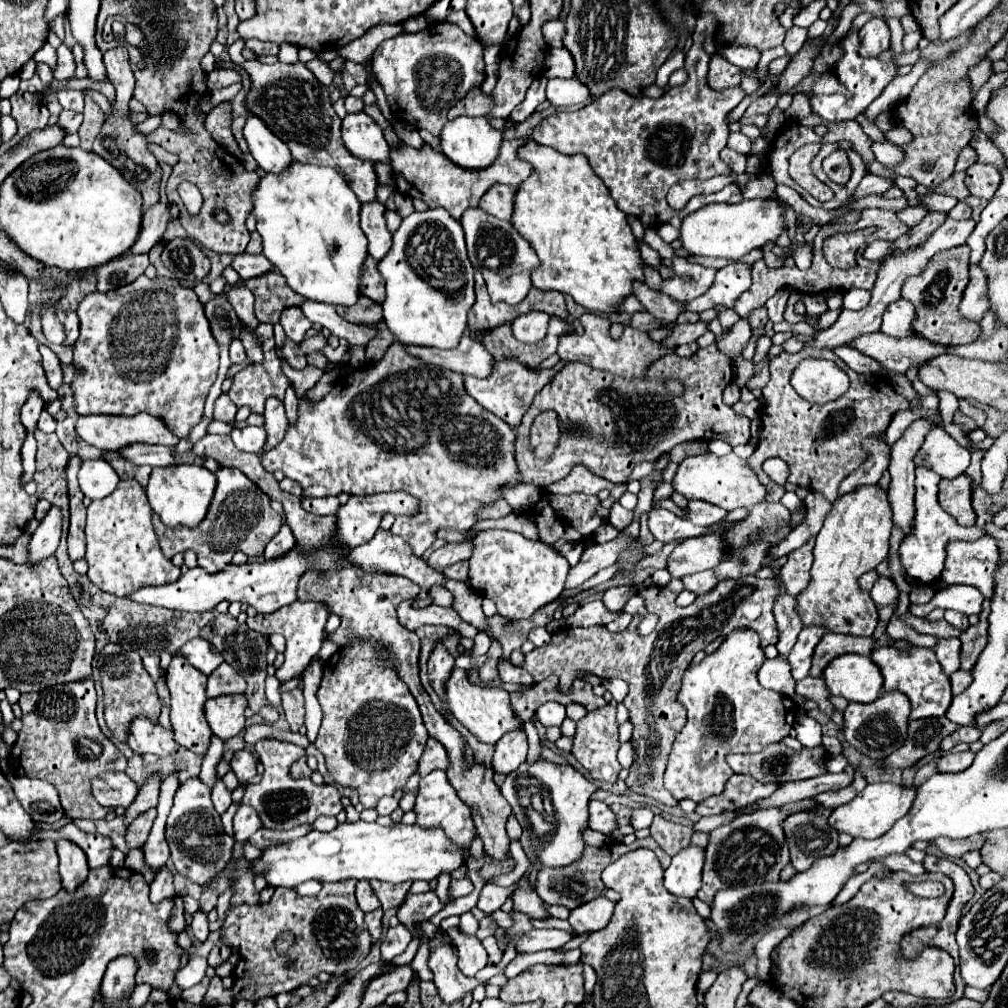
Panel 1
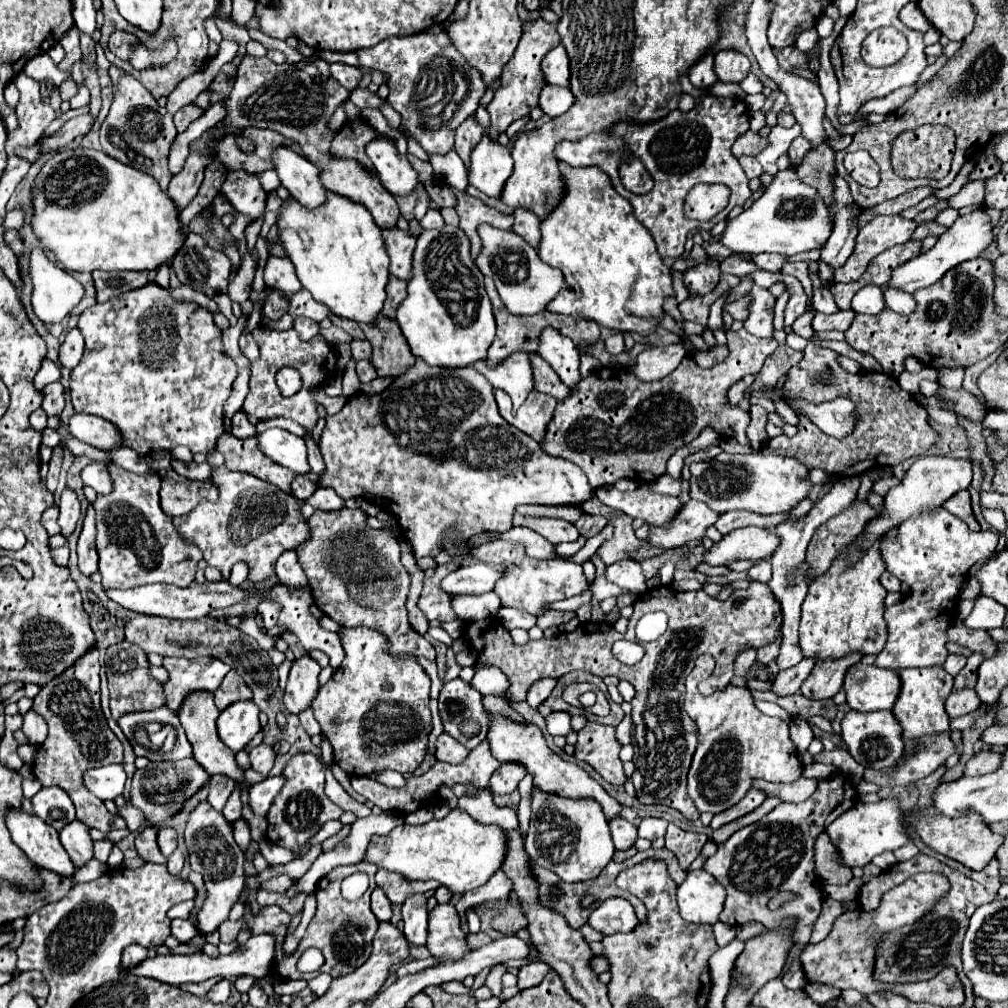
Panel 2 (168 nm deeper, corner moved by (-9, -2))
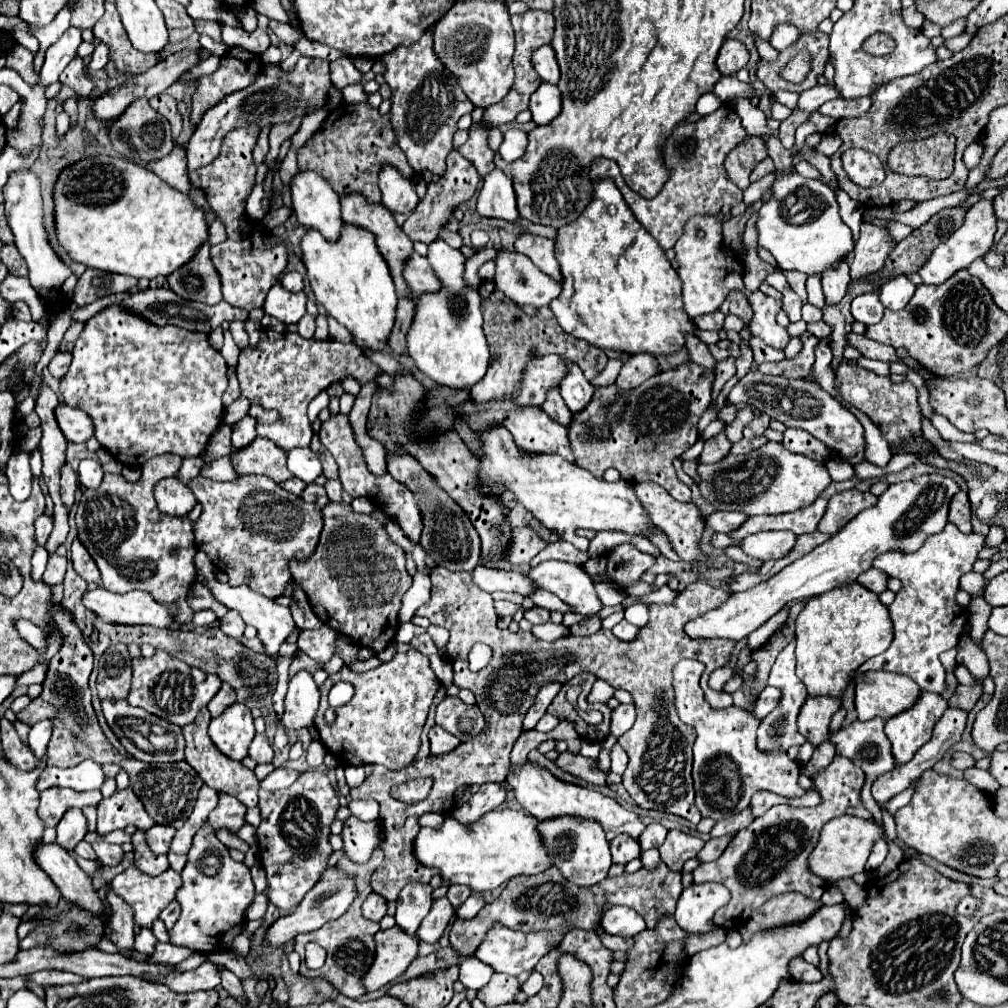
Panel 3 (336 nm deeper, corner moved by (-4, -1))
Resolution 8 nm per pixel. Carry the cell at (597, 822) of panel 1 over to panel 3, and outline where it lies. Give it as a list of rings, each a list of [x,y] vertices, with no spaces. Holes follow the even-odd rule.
[[[628,834],[626,836],[618,836],[614,838],[614,842],[610,842],[610,850],[612,850],[612,858],[614,862],[618,864],[628,864],[632,858],[636,858],[640,854],[640,846],[638,846],[638,840],[630,838]]]

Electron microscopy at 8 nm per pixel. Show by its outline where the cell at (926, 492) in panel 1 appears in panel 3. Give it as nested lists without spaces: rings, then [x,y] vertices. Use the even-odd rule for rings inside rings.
[[[948,522],[942,534],[932,534],[918,548],[916,554],[902,554],[900,550],[888,550],[874,558],[872,566],[902,580],[902,590],[896,600],[888,606],[894,622],[894,640],[890,648],[870,660],[866,660],[858,670],[890,670],[910,676],[922,690],[944,692],[946,688],[946,668],[940,662],[940,654],[958,644],[964,622],[968,614],[954,600],[958,592],[958,580],[962,574],[972,570],[978,552],[984,548],[982,534],[962,534],[952,522]]]

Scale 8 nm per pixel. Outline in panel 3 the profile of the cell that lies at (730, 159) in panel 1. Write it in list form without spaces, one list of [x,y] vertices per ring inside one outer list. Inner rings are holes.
[[[764,158],[762,162],[758,162],[758,166],[752,170],[752,174],[750,174],[750,180],[752,182],[756,182],[756,180],[760,180],[762,176],[766,176],[768,172],[772,172],[774,170],[774,162],[770,160],[770,158]]]

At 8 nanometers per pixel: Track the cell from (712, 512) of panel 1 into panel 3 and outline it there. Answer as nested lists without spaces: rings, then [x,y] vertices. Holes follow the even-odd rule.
[[[816,498],[810,506],[804,506],[802,510],[794,510],[788,514],[778,516],[748,516],[738,530],[730,532],[728,536],[732,540],[742,540],[748,534],[762,532],[762,530],[790,530],[794,534],[806,534],[814,532],[816,524],[820,522],[824,510],[826,510],[826,498]]]

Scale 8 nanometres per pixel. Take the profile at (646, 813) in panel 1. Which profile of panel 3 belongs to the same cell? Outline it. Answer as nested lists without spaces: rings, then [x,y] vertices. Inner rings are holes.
[[[658,822],[648,824],[648,826],[646,826],[646,830],[644,830],[644,834],[642,834],[642,838],[638,838],[640,848],[642,848],[642,850],[658,848],[658,846],[664,842],[666,832],[668,832],[668,830],[666,830],[662,824],[658,824]]]

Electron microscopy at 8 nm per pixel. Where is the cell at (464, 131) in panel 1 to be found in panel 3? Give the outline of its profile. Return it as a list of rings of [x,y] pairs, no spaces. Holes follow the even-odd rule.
[[[500,168],[490,170],[490,174],[482,178],[476,210],[480,216],[496,216],[496,218],[516,222],[518,210],[516,210],[512,180]]]

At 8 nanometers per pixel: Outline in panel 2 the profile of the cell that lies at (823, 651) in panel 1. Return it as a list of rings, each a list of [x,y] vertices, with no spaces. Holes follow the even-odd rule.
[[[847,655],[847,659],[815,663],[811,675],[801,685],[801,695],[807,699],[831,699],[843,687],[847,669],[859,659],[861,655]]]

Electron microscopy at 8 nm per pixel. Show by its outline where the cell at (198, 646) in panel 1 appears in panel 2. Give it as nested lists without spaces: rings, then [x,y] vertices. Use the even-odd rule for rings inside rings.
[[[165,657],[163,667],[169,673],[169,679],[163,683],[165,705],[177,713],[183,705],[183,699],[195,691],[215,693],[223,677],[231,671],[223,661],[211,657],[199,659],[175,659]]]

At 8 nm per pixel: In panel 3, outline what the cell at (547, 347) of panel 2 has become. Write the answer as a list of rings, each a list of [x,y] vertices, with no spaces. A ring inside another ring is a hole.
[[[562,358],[562,364],[566,366],[566,378],[562,378],[560,394],[572,412],[580,412],[590,402],[594,386],[584,378],[582,370],[578,370],[574,362],[566,362],[566,358]]]

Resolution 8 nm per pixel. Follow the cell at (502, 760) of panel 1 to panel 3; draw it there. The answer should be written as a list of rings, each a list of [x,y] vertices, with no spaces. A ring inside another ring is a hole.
[[[486,782],[486,786],[480,786],[480,790],[466,802],[456,806],[454,814],[462,824],[476,822],[482,814],[496,810],[500,804],[504,804],[508,794],[506,782]]]

